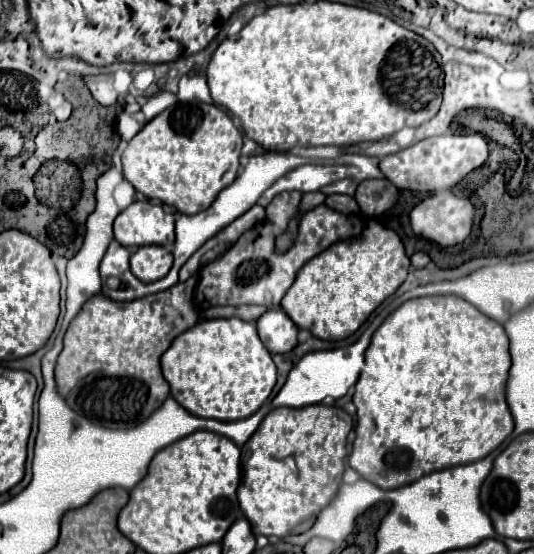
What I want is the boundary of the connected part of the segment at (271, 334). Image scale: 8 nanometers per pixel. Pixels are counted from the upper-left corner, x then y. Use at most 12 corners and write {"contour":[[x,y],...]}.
{"contour":[[281,309],[257,319],[269,353],[297,345],[297,325]]}

